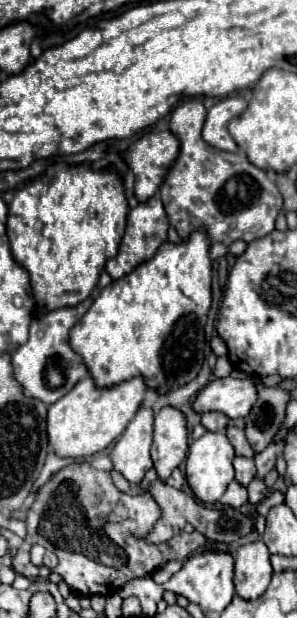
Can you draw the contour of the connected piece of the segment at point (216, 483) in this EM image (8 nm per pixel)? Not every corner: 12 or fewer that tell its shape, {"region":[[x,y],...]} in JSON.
{"region":[[225,432],[189,446],[187,482],[195,496],[219,502],[235,478]]}

